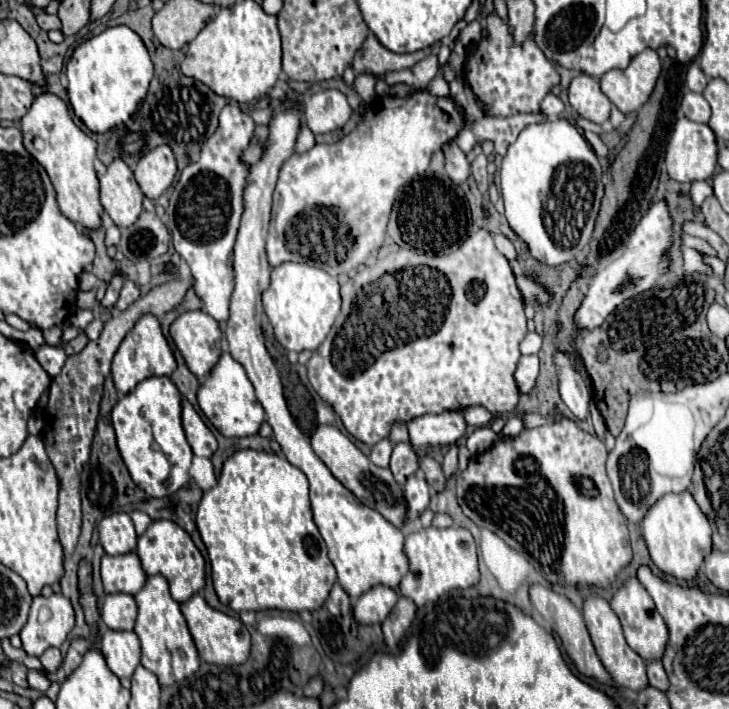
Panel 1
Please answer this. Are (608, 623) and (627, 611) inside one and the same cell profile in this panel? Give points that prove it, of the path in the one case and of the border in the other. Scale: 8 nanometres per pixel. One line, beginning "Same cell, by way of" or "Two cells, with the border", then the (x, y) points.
Two cells, with the border (609, 599), (612, 611), (616, 613), (622, 624), (624, 637), (628, 645), (646, 662)

